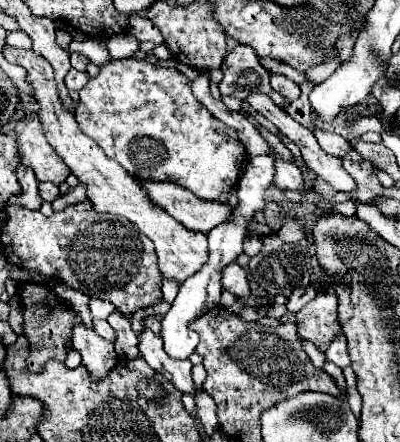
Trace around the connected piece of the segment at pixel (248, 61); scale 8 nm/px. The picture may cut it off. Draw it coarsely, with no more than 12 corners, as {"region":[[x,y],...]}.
{"region":[[238,44],[222,62],[222,96],[250,92],[284,100],[250,46]]}

